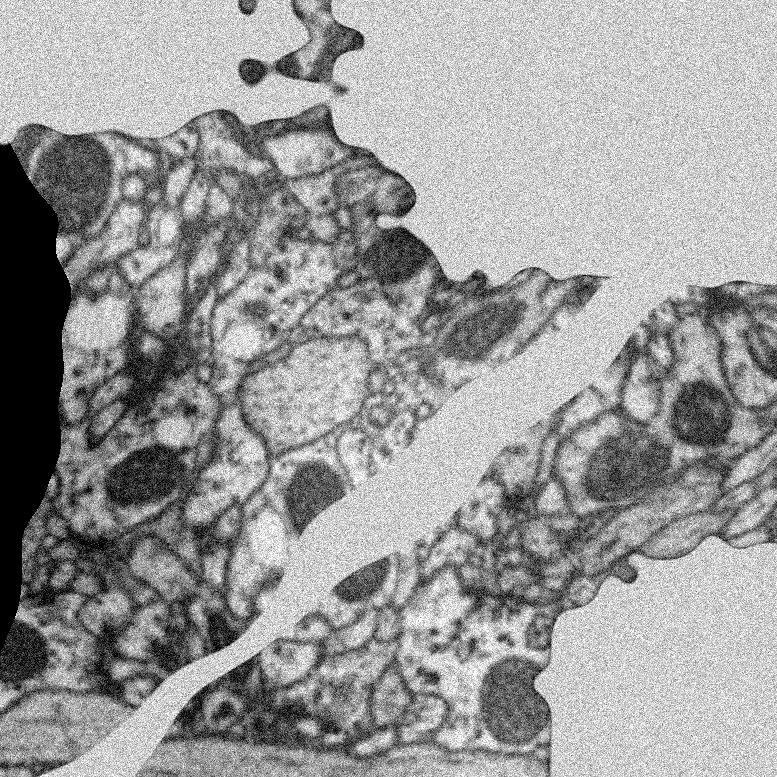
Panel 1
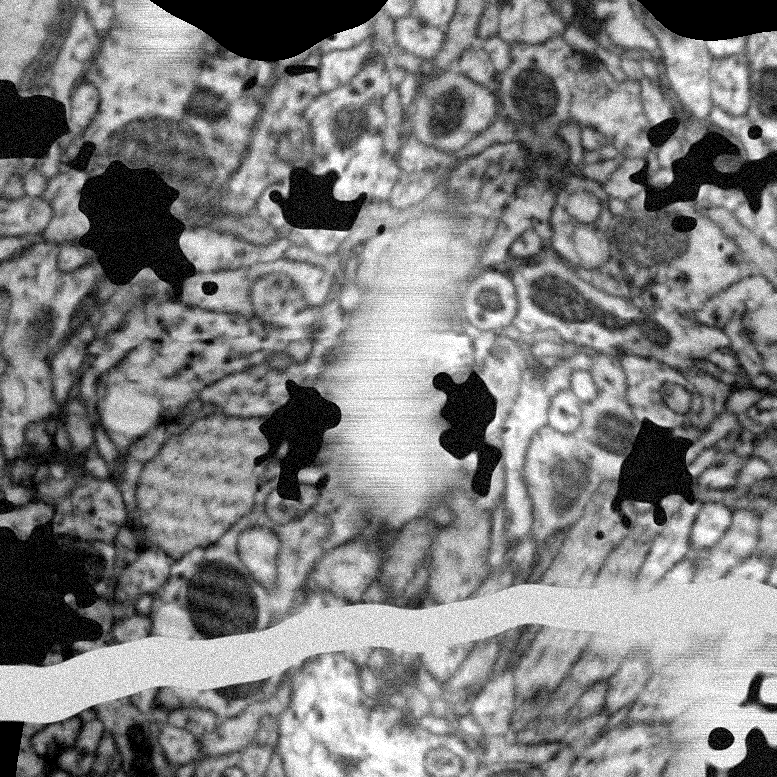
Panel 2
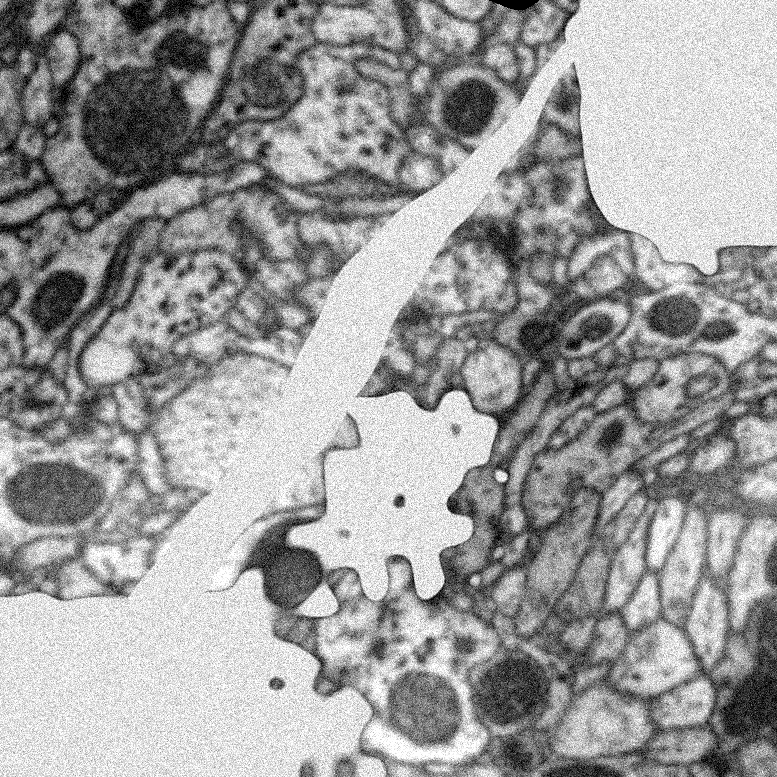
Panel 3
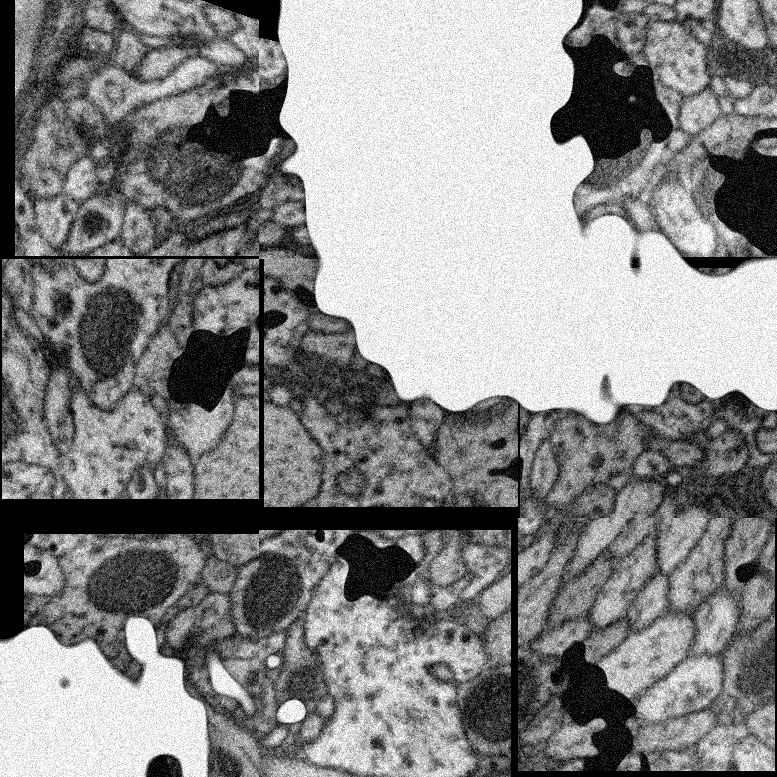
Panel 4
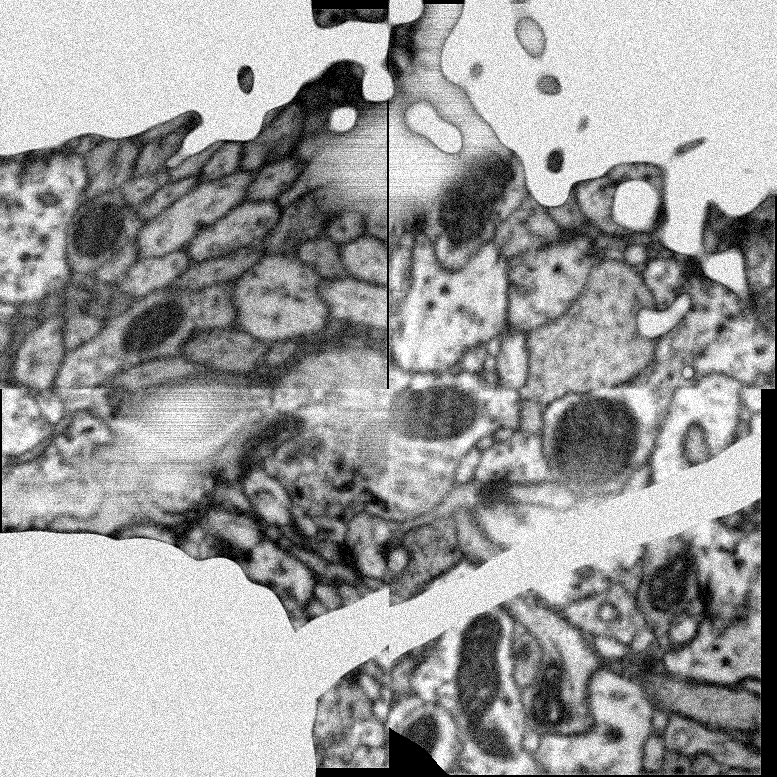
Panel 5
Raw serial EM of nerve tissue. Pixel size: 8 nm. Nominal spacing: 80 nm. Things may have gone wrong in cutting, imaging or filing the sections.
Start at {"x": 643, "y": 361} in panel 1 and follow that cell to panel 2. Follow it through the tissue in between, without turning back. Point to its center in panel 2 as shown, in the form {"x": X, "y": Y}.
{"x": 566, "y": 415}

